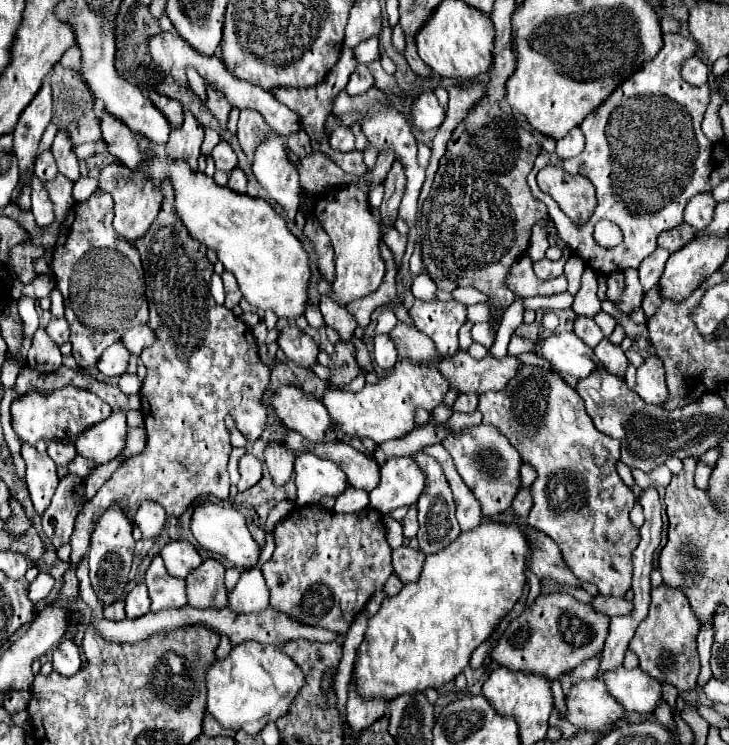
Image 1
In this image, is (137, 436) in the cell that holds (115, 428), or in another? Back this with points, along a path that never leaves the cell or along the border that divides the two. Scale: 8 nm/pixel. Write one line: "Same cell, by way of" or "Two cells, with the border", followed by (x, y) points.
Two cells, with the border (122, 458), (123, 451), (126, 447), (126, 434), (128, 427)

